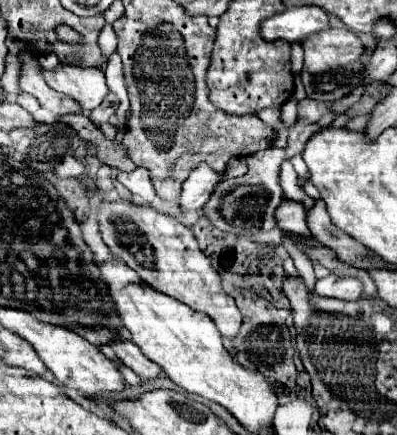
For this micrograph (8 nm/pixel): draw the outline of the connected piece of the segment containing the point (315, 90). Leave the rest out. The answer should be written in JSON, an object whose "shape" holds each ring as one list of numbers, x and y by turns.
{"shape":[[328,28,322,30,320,34,312,34,312,38,306,38,302,46,304,46,302,82,306,86,308,98,322,100,322,102,336,102,364,84,362,56,366,48,352,30]]}

